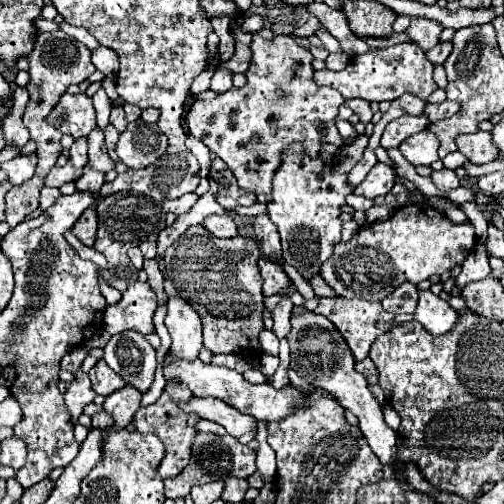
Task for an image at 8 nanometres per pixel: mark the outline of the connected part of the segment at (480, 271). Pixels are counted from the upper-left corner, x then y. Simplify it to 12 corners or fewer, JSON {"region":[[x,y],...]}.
{"region":[[476,244],[464,260],[456,286],[490,274],[488,252]]}

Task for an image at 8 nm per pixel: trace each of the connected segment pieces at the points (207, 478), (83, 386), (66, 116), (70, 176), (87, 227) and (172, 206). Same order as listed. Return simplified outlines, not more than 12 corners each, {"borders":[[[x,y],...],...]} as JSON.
{"borders":[[[198,434],[190,464],[164,480],[166,498],[248,478],[256,452],[224,434]],[[78,370],[64,394],[70,422],[78,424],[84,406],[96,392],[88,374]],[[62,94],[46,118],[62,134],[96,128],[92,98]],[[68,162],[64,168],[52,168],[44,178],[46,186],[62,186],[78,180],[82,170]],[[88,208],[72,226],[74,236],[92,246],[96,238],[96,210]],[[190,192],[174,200],[164,200],[166,214],[180,216],[194,206],[198,194]]]}

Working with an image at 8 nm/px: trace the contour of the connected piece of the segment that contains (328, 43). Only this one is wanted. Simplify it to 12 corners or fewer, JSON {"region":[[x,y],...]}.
{"region":[[318,30],[328,52],[342,52],[338,40],[328,30]]}

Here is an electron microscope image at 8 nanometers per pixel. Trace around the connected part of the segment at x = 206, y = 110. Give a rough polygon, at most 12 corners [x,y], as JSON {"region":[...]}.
{"region":[[254,34],[246,86],[186,124],[268,196],[284,148],[318,156],[344,98],[314,82],[296,34]]}

